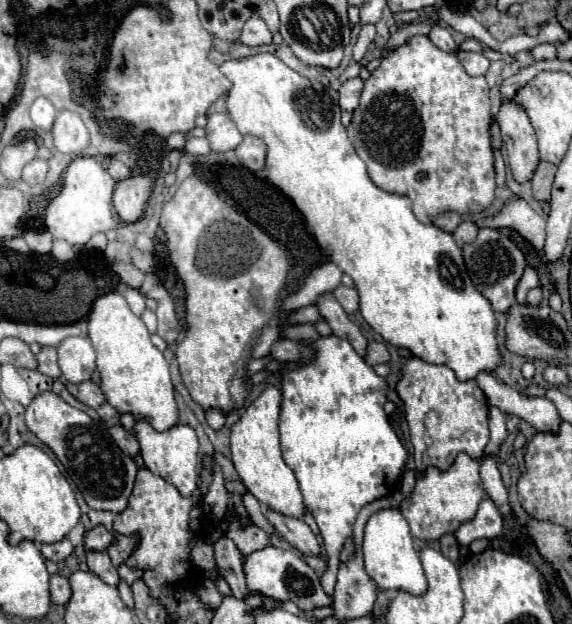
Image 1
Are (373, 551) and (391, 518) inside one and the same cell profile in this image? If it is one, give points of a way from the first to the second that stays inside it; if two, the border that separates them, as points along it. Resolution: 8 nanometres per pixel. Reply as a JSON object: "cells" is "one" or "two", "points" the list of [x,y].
{"cells":"one","points":[[383,535]]}

